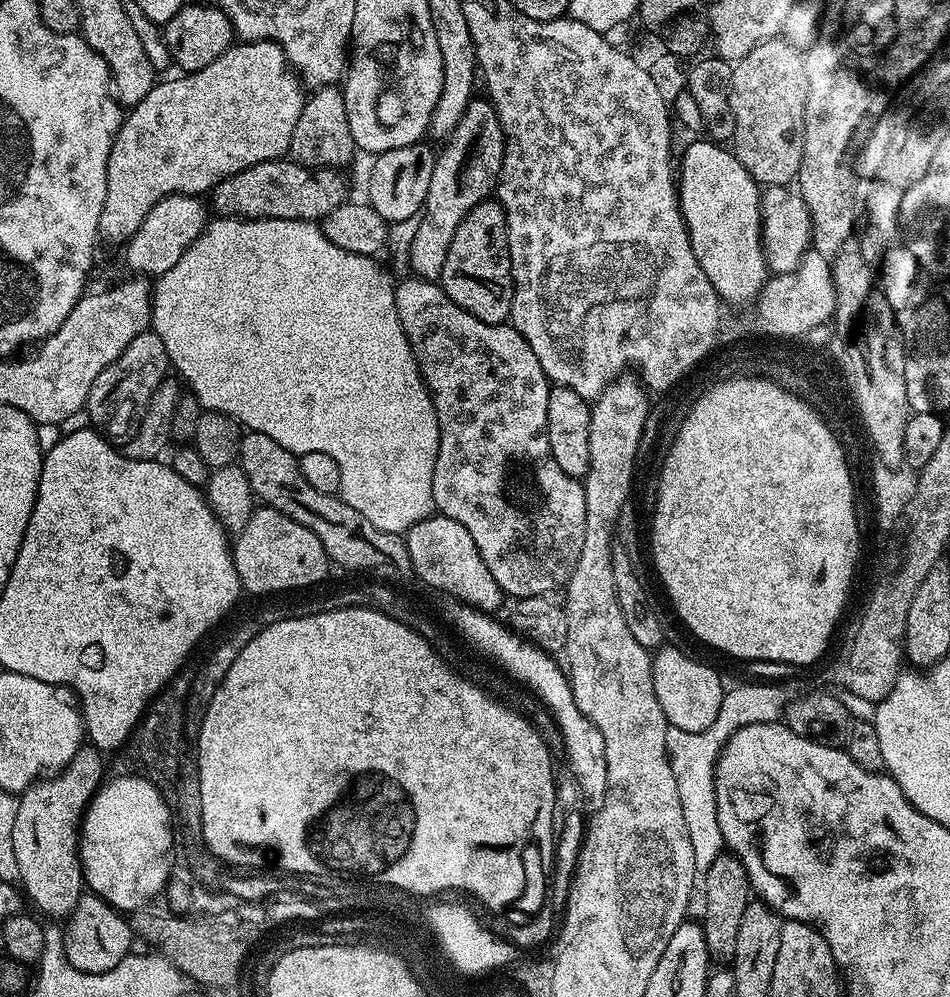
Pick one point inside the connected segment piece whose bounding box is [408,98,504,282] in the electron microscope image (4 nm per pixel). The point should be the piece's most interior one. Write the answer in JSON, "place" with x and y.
{"place":[465,172]}

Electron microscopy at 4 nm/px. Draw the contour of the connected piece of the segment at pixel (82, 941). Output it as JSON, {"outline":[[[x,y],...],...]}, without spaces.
{"outline":[[[95,894],[81,895],[74,910],[66,917],[63,925],[64,953],[74,966],[74,970],[82,970],[86,974],[102,974],[106,970],[114,970],[114,966],[124,963],[124,959],[133,951],[134,928],[127,924],[125,917],[112,905]]]}

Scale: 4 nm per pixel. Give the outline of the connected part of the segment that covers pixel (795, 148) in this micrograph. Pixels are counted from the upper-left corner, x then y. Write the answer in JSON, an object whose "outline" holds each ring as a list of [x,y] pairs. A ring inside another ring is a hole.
{"outline":[[[783,38],[764,40],[754,46],[746,58],[732,64],[728,97],[730,110],[734,114],[734,122],[730,125],[730,148],[738,162],[761,186],[791,185],[800,174],[806,114],[806,74],[801,49],[795,48]]]}

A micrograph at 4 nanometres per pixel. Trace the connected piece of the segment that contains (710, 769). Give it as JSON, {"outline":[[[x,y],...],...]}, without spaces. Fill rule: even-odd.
{"outline":[[[747,680],[725,691],[718,717],[704,732],[678,730],[670,726],[666,734],[668,761],[674,772],[678,796],[682,801],[682,814],[693,847],[697,871],[708,869],[714,859],[723,855],[725,842],[717,820],[717,796],[714,794],[716,762],[725,743],[744,726],[770,724],[779,721],[792,700],[803,695],[803,687],[790,687],[776,682]]]}

